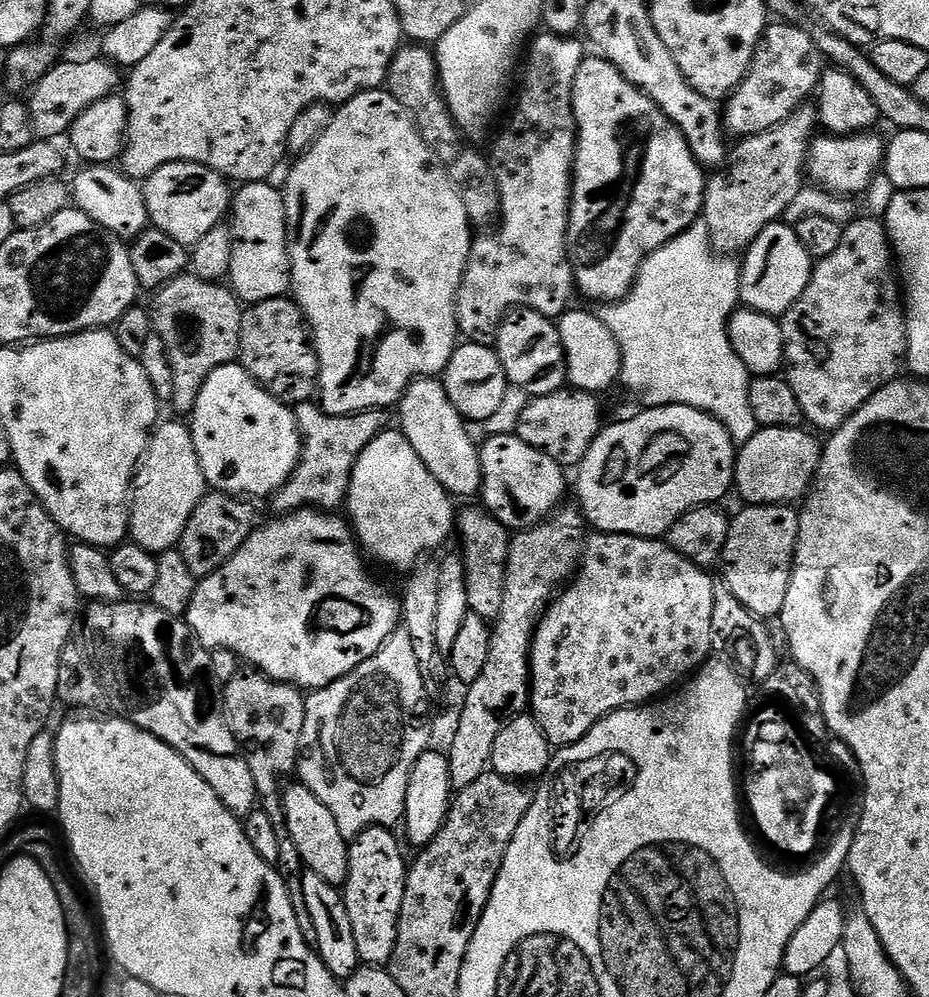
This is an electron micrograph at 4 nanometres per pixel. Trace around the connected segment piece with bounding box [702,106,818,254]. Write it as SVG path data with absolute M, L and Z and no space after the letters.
M801 106L778 126L741 139L737 143L740 145L729 151L722 171L713 171L707 177L702 223L708 227L710 242L717 252L743 253L767 224L777 223L783 217L798 190L805 187L808 146L817 128L815 107Z

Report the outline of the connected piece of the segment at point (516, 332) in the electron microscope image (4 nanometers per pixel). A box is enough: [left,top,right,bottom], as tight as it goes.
[494,309,568,398]

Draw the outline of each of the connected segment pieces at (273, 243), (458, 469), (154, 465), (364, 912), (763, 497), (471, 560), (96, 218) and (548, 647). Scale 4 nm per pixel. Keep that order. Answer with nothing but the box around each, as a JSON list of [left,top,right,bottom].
[[226,180,292,306],[398,378,482,496],[128,423,206,554],[342,828,409,966],[735,428,823,504],[458,507,509,622],[70,166,150,242],[528,531,716,746]]

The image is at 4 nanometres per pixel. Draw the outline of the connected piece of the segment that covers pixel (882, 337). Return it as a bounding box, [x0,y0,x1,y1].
[780,216,908,434]

